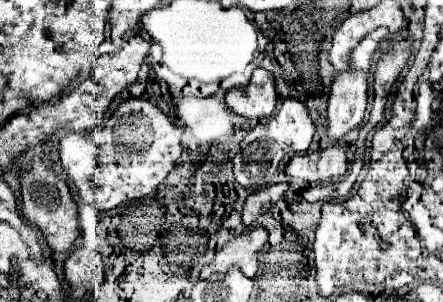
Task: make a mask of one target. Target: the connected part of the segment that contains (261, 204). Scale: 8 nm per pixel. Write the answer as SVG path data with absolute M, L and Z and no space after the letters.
M270 184L266 188L260 188L256 192L252 192L248 198L246 198L243 213L242 222L246 227L249 227L254 222L254 219L258 217L258 214L266 212L282 194L284 190L288 188L288 184Z

